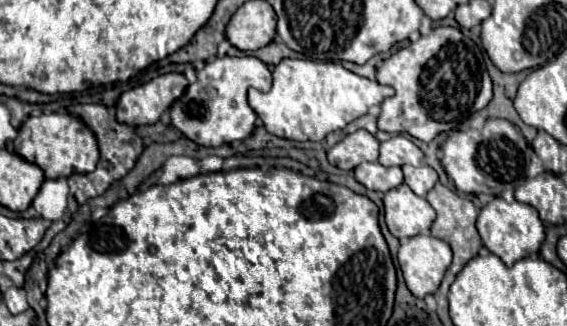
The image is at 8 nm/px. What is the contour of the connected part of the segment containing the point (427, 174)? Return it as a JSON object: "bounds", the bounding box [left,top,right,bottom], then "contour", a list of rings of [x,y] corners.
{"bounds":[403,166,437,196],"contour":[[[403,166],[403,174],[405,174],[405,184],[417,194],[417,196],[425,196],[437,182],[437,172],[427,166]]]}

